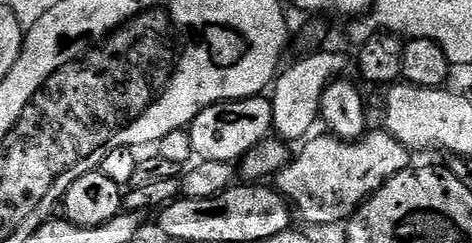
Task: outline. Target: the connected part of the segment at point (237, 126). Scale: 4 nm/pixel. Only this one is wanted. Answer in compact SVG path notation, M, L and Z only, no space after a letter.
M265 97L216 103L199 112L187 130L191 137L191 149L198 160L236 164L244 159L251 148L270 138L273 131L273 105Z

